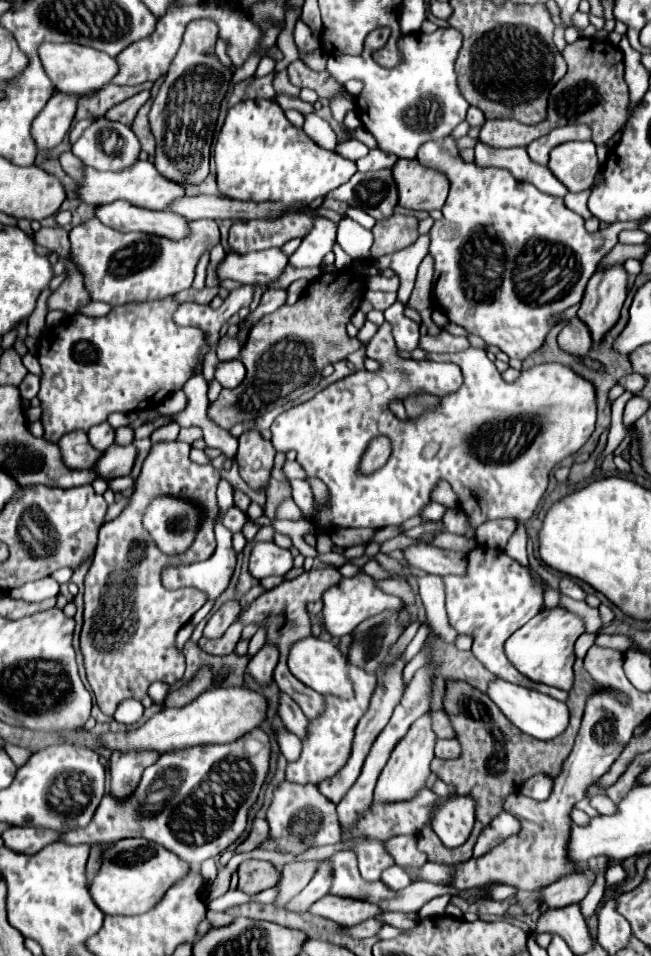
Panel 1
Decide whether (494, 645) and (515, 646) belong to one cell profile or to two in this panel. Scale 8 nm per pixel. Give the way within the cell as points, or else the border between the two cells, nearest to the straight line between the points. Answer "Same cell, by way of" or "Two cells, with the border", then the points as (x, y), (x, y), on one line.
Two cells, with the border (545, 608), (535, 618), (526, 622), (521, 628), (518, 628), (506, 640), (505, 653), (508, 660), (524, 676), (531, 678), (534, 682), (553, 686)

